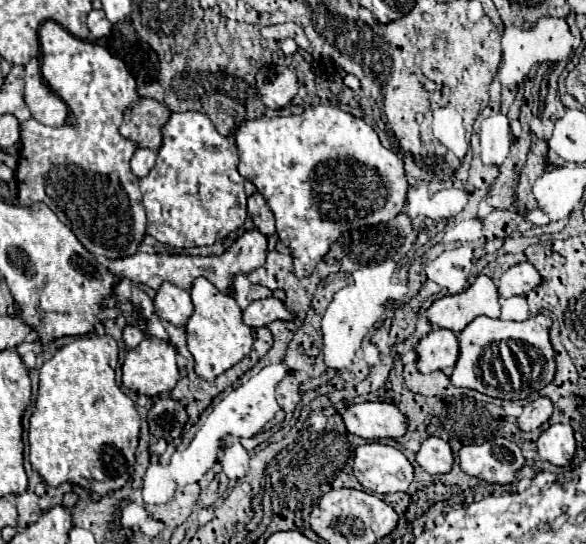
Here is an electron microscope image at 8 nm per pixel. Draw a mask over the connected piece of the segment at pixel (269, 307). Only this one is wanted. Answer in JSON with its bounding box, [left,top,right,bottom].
[242,297,292,327]

